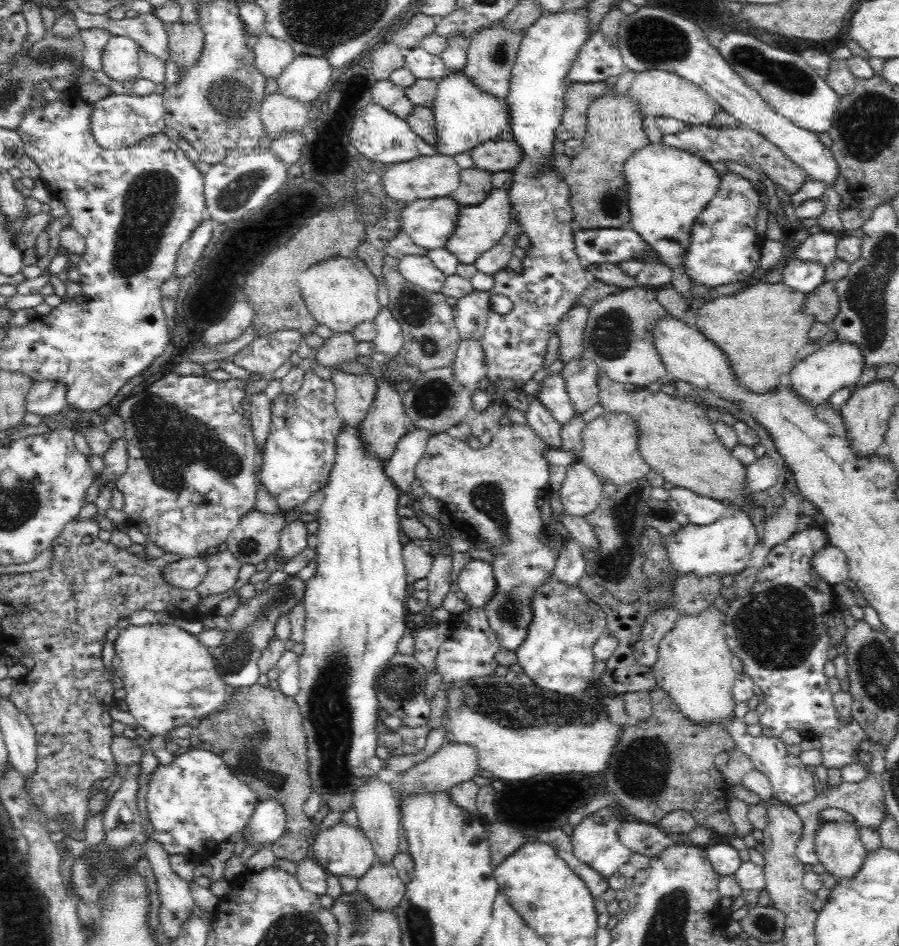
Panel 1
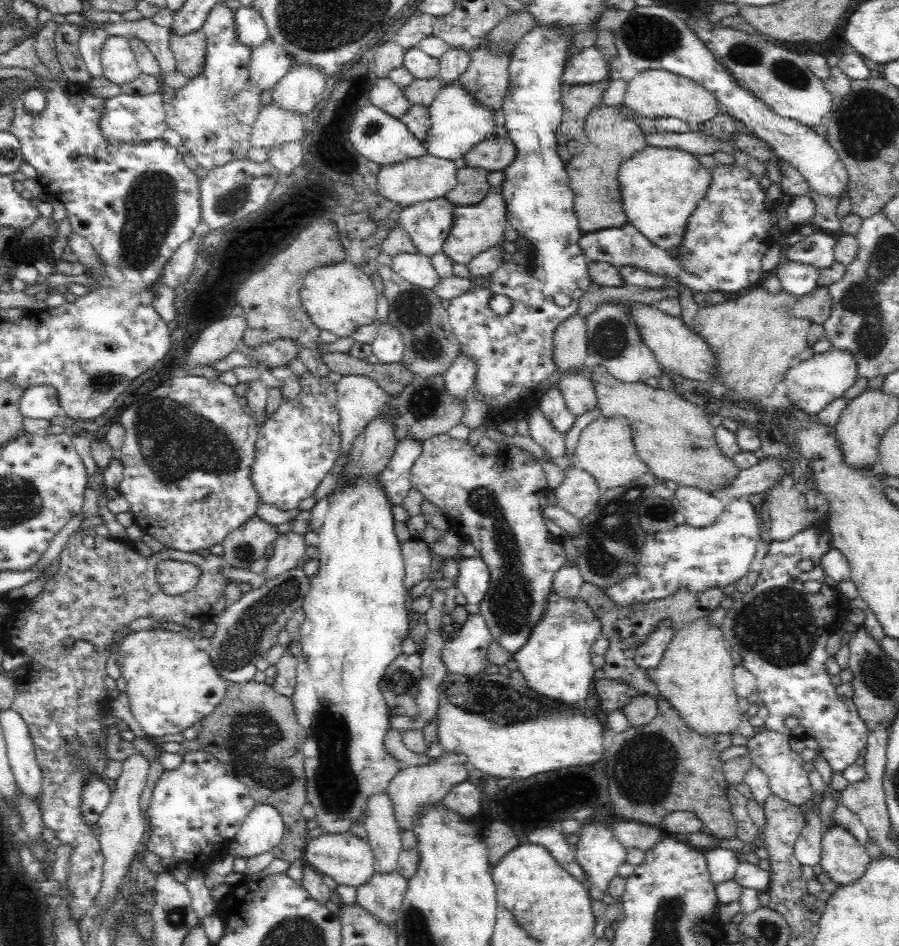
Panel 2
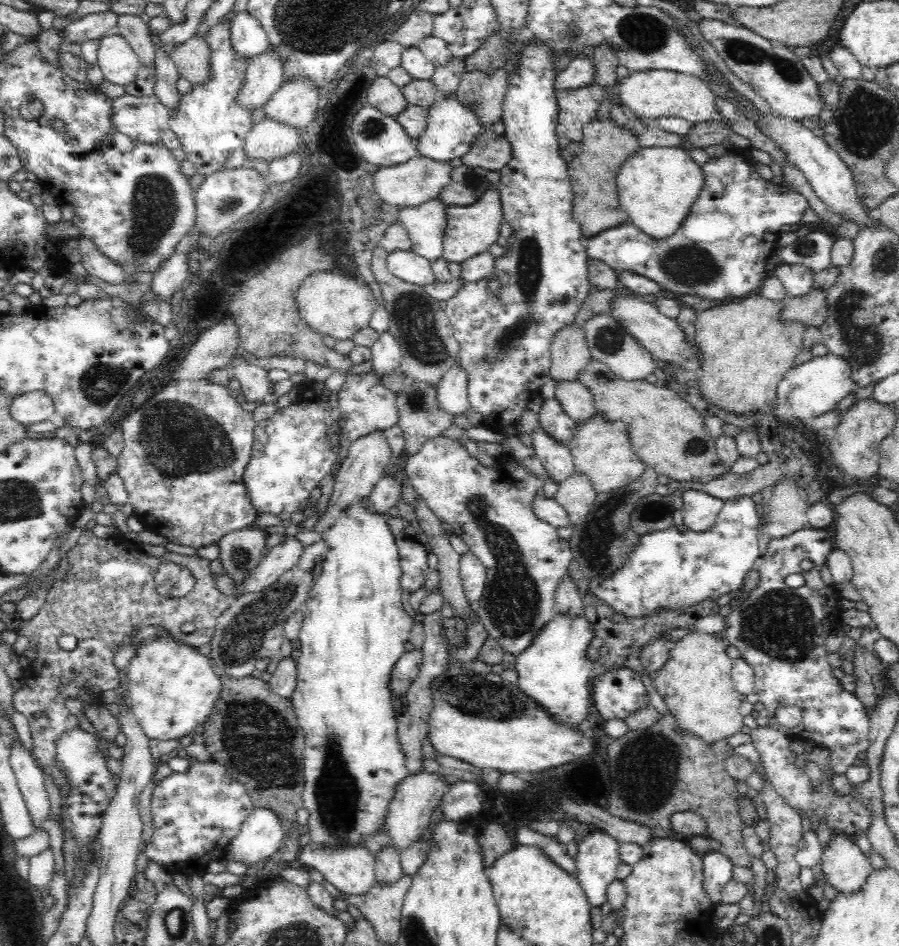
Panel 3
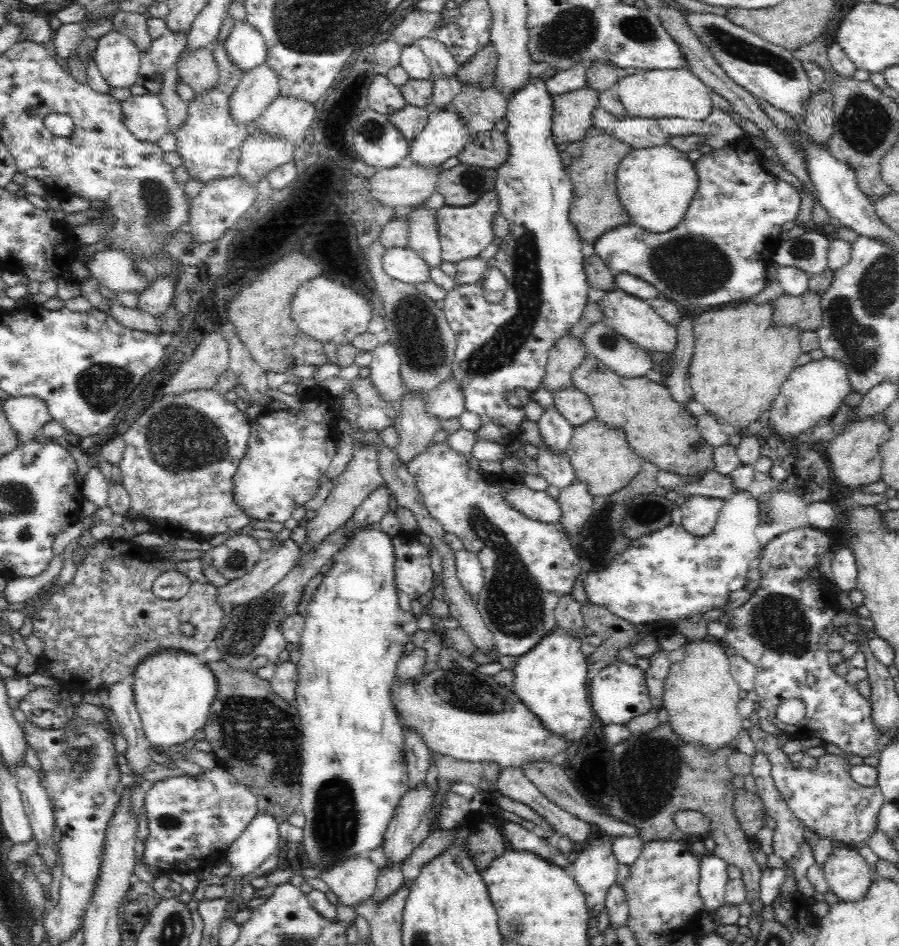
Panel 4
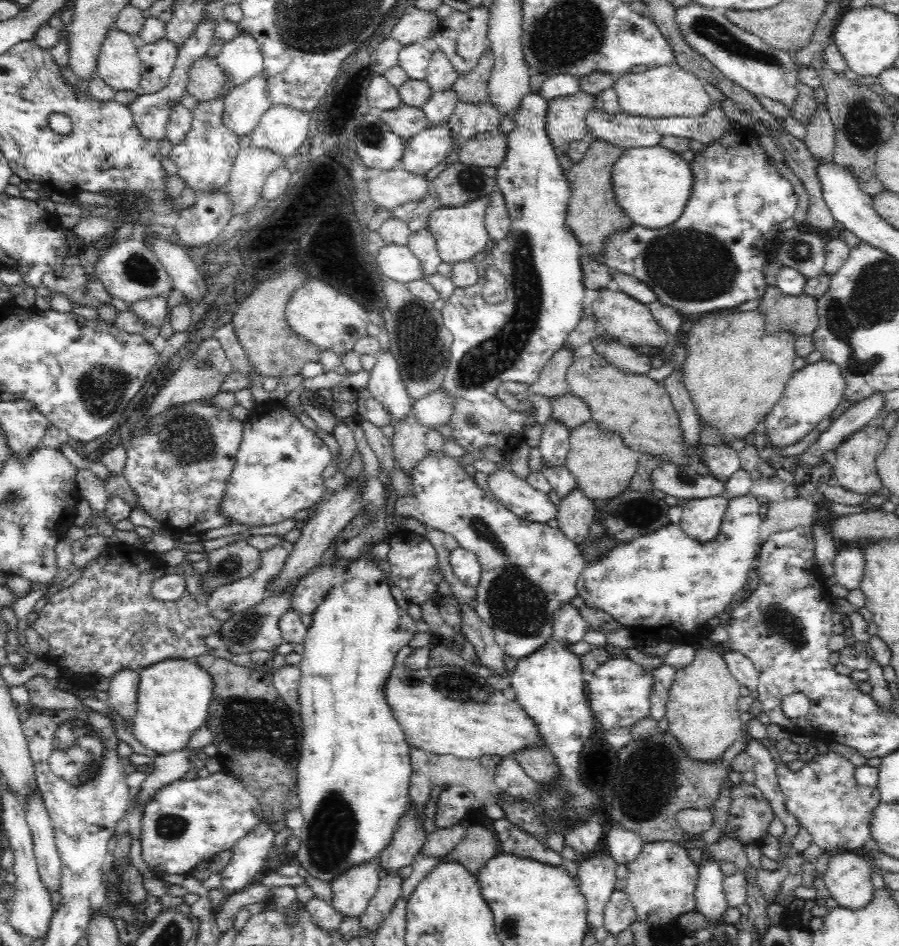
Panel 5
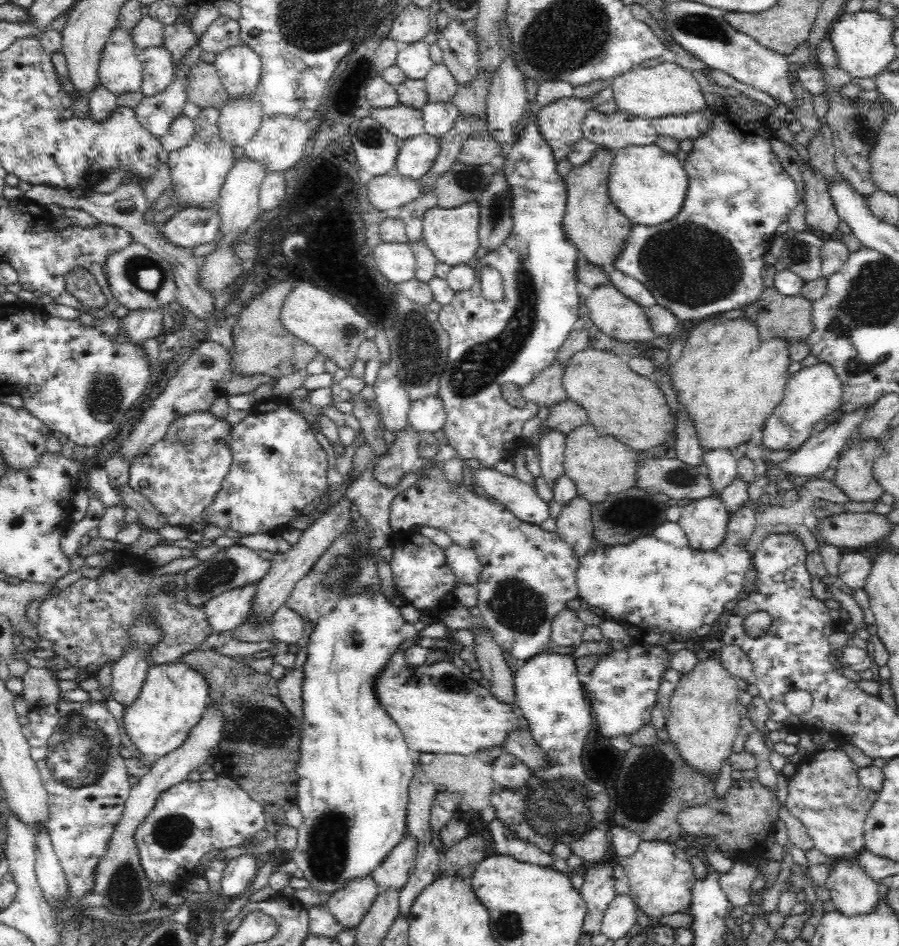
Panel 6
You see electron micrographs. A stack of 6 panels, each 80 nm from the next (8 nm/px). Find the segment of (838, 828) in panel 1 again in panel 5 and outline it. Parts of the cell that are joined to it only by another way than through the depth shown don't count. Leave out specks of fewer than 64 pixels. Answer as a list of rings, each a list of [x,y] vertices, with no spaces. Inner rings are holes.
[[[859,852],[831,854],[823,879],[832,898],[843,908],[860,909],[867,906],[875,892],[869,864]]]

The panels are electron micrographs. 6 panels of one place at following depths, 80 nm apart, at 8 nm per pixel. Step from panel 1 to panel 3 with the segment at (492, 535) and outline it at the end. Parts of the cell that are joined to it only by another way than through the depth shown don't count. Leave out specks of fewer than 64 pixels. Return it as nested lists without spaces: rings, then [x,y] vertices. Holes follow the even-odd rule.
[[[440,435],[424,442],[403,468],[420,499],[440,520],[450,524],[452,534],[459,536],[483,562],[487,574],[486,589],[478,603],[477,615],[484,623],[489,638],[500,645],[504,653],[515,656],[527,649],[541,629],[553,620],[556,586],[559,586],[573,558],[569,541],[562,536],[558,538],[558,532],[552,532],[554,527],[542,522],[533,513],[531,504],[545,482],[520,461],[511,456],[497,456],[497,463],[487,466],[470,455],[460,441]]]

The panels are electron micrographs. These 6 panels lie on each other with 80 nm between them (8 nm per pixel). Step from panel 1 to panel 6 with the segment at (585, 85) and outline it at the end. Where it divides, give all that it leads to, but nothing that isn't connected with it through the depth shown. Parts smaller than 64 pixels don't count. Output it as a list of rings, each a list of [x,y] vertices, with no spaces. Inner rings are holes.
[[[573,96],[559,98],[540,108],[537,114],[537,127],[542,137],[544,137],[544,141],[552,148],[554,159],[557,162],[566,159],[572,146],[584,139],[582,124],[590,110],[593,110],[591,99],[580,100]]]

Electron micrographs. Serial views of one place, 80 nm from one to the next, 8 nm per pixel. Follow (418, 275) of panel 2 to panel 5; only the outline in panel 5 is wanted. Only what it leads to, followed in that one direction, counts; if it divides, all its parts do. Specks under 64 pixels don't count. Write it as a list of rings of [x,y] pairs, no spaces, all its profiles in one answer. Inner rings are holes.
[[[392,243],[384,245],[378,253],[380,270],[388,279],[404,284],[414,280],[425,280],[422,263],[409,248]]]

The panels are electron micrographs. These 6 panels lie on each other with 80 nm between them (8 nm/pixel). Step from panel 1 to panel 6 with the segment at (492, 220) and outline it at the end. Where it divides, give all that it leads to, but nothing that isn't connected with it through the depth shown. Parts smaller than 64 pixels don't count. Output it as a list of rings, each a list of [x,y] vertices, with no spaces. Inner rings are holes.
[[[476,201],[458,207],[435,207],[423,214],[423,239],[438,263],[452,268],[467,264],[479,247],[480,206]]]

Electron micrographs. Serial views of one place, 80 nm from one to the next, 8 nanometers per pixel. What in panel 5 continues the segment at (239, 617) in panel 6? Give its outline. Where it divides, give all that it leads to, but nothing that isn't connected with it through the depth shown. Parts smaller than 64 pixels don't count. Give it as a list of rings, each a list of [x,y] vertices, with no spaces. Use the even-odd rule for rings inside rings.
[[[282,538],[274,548],[261,552],[260,565],[252,570],[246,578],[240,578],[232,584],[224,584],[220,589],[213,590],[208,600],[208,609],[212,611],[214,617],[218,617],[218,621],[224,622],[232,619],[238,612],[248,611],[252,606],[258,604],[268,597],[269,584],[281,573],[285,560],[292,552],[293,544],[290,541]]]

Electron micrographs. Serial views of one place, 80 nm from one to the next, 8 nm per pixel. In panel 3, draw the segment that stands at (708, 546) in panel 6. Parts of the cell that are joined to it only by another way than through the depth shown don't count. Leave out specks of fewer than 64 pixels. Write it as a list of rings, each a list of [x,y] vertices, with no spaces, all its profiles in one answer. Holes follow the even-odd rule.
[[[687,489],[681,494],[683,523],[694,532],[704,532],[716,524],[724,501],[700,489]]]

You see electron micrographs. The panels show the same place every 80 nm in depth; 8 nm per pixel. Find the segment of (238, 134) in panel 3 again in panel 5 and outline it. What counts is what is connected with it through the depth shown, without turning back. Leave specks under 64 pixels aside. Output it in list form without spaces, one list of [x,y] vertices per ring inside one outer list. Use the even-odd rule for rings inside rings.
[[[222,68],[224,74],[224,86],[220,90],[220,94],[210,102],[198,100],[196,106],[191,110],[192,123],[191,130],[184,136],[184,139],[178,144],[174,145],[172,152],[170,152],[170,159],[178,167],[178,175],[184,180],[184,184],[190,186],[198,193],[205,193],[208,191],[216,191],[224,188],[229,181],[230,174],[236,156],[238,155],[240,147],[240,140],[236,133],[228,129],[224,125],[224,99],[226,95],[236,86],[227,70]]]

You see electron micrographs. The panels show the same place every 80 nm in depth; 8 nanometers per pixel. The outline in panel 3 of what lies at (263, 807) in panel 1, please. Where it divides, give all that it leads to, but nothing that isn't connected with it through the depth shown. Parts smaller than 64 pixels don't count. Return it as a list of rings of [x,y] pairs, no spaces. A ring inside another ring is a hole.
[[[253,807],[238,834],[228,844],[224,860],[252,866],[272,856],[284,839],[285,832],[276,813],[268,808]]]

